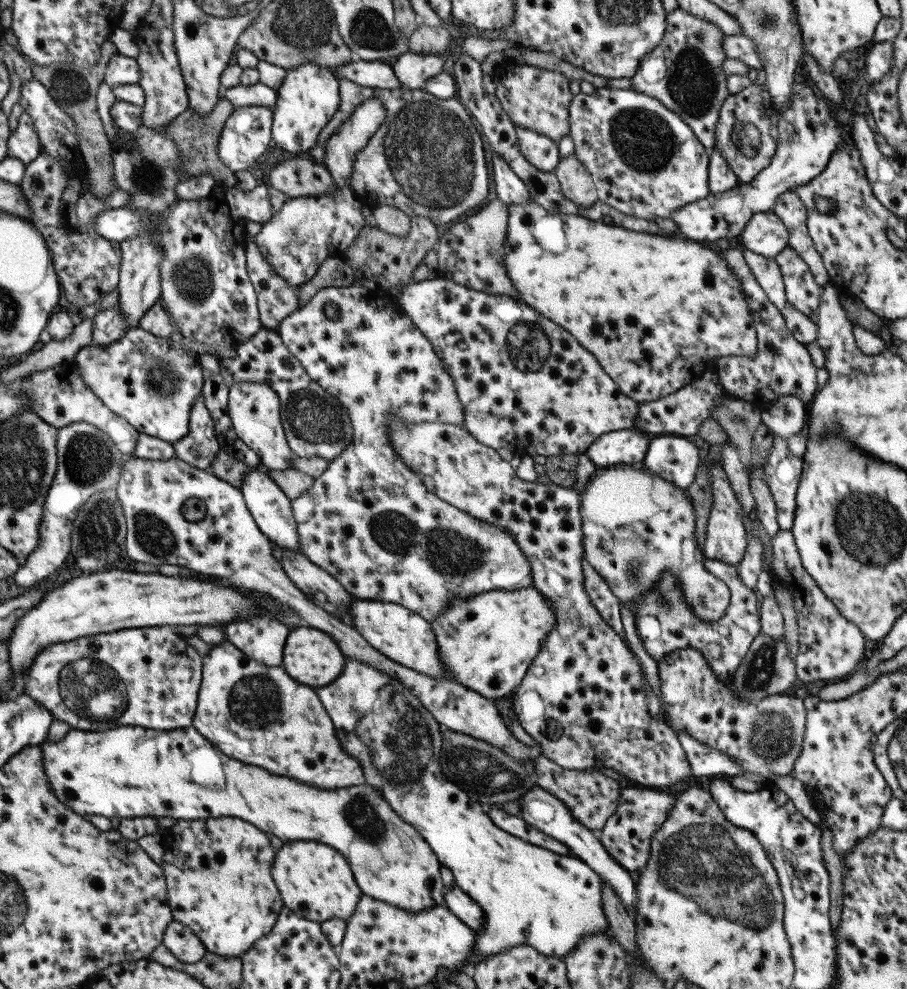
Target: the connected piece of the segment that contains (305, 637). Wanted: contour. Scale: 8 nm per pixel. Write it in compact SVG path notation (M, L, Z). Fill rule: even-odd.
M296 626L289 630L286 638L280 666L293 680L312 688L322 687L331 683L341 673L345 655L341 654L335 641L331 640L326 633L323 634L316 628L303 628L303 626L297 628Z

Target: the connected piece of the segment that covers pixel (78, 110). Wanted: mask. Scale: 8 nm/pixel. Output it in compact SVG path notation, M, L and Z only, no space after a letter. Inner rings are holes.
M106 40L101 44L99 59L89 69L84 69L71 65L69 63L53 63L50 65L39 65L31 61L30 69L33 74L33 79L39 81L52 96L52 99L57 102L57 106L65 110L67 116L71 116L75 120L77 126L77 144L79 144L81 171L86 181L87 192L90 192L93 197L103 199L105 195L109 195L113 188L113 170L110 166L111 147L109 140L103 131L101 119L96 111L96 95L98 84L102 81L105 66L109 59L117 53L115 45Z

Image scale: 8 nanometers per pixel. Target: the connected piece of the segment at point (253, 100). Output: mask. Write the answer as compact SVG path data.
M257 81L249 86L237 85L228 89L220 88L220 94L227 99L236 109L241 106L265 106L273 110L275 104L275 90Z

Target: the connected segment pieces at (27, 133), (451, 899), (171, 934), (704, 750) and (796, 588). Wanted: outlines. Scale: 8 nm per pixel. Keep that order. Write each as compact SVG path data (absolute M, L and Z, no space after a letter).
M23 111L17 119L17 125L7 137L6 157L15 158L26 166L37 158L39 146L31 117Z
M457 885L443 894L444 906L459 920L463 921L474 932L483 928L485 918L481 908L471 897L467 896Z
M171 921L164 928L161 944L179 960L179 962L193 964L205 954L205 946L199 938L180 922Z
M685 729L677 731L676 737L689 761L691 775L708 777L721 774L725 778L741 775L741 767L727 753L699 743L695 737L685 733Z
M790 530L778 531L771 539L771 574L773 589L781 588L793 602L793 612L799 633L798 650L794 660L795 674L801 682L822 680L827 683L845 679L866 659L865 639L859 628L843 618L833 603L817 588L803 570Z

